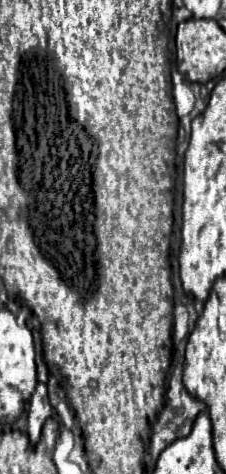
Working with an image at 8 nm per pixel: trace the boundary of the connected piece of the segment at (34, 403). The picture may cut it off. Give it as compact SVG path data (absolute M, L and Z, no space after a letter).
M38 384L36 392L34 392L32 400L30 400L30 410L28 410L28 438L30 438L30 444L38 444L42 426L50 416L54 416L54 410L52 410L52 406L48 402L46 386Z

